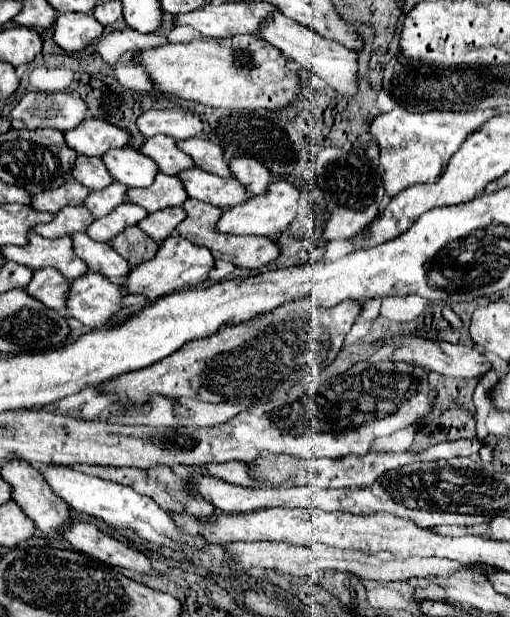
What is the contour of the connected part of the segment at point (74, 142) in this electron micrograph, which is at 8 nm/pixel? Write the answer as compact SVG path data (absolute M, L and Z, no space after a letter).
M86 117L78 127L64 133L66 145L88 157L102 155L110 147L124 147L128 139L130 135L126 135L126 131L94 117Z

